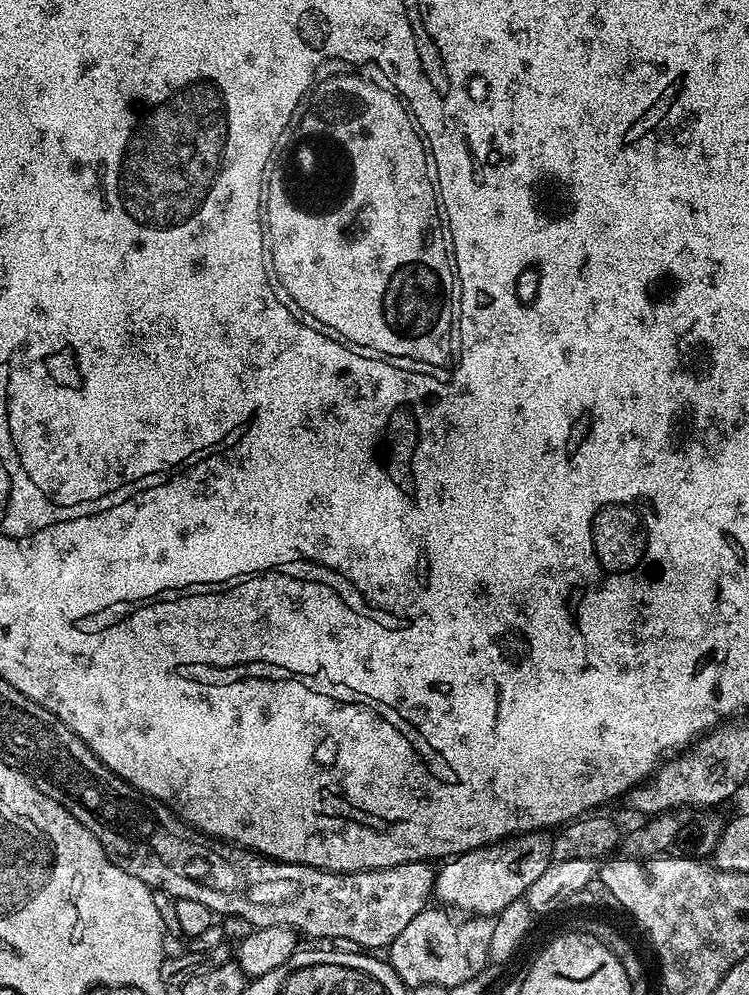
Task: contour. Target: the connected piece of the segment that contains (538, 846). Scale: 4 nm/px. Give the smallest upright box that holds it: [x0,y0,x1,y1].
[435,831,553,918]

